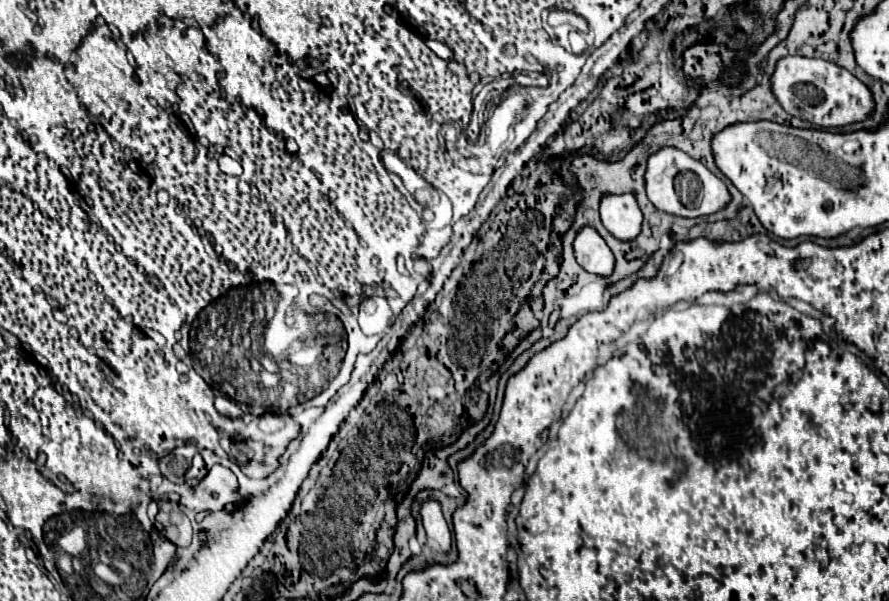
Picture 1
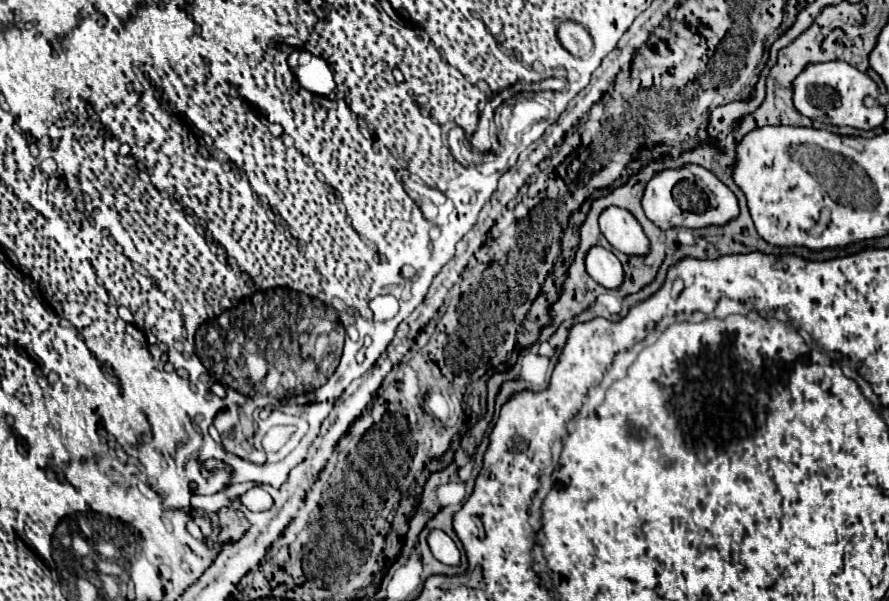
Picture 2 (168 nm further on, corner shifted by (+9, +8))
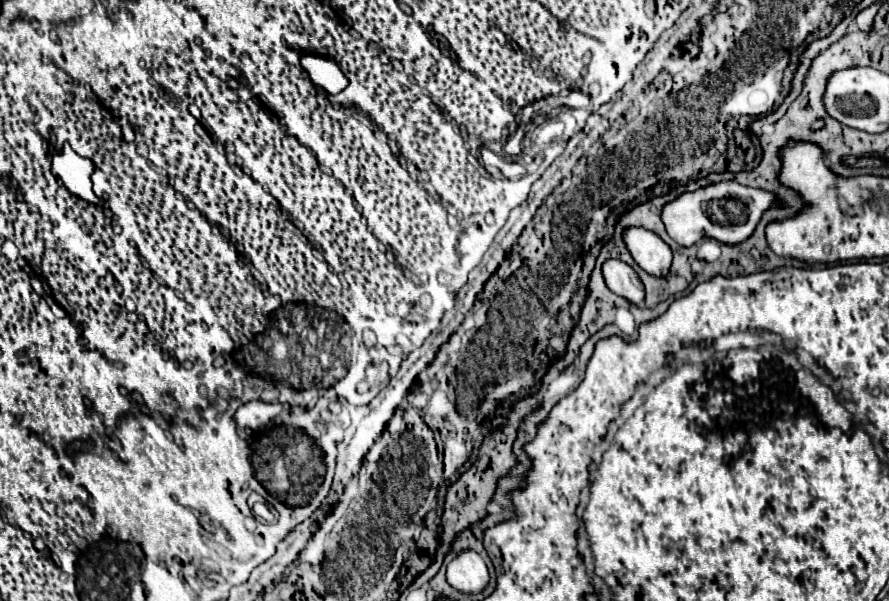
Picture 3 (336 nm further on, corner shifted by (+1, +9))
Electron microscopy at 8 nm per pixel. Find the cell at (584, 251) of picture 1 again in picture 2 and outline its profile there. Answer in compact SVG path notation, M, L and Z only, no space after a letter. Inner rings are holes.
M594 245L592 249L588 249L584 263L586 263L586 271L590 273L590 277L606 289L616 289L624 279L622 263L616 259L612 251L600 245Z

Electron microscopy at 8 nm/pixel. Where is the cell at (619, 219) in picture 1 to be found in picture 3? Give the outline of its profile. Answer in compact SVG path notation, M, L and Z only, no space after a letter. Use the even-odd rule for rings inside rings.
M628 228L624 232L624 242L634 258L634 262L648 274L662 278L668 274L672 264L670 246L646 228Z

